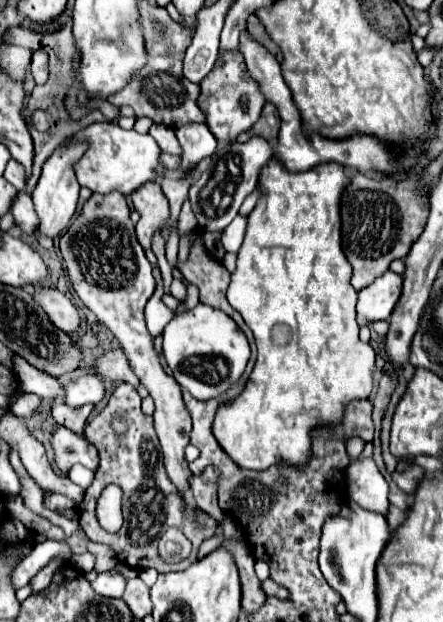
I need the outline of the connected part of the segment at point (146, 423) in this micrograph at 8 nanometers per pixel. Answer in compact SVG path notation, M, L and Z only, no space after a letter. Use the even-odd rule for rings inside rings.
M122 383L116 387L112 393L108 405L102 409L100 415L96 415L88 425L86 425L86 437L96 443L96 449L100 453L100 465L96 469L94 483L86 489L84 501L78 507L80 513L80 527L84 533L96 541L108 545L114 553L116 559L134 571L144 571L148 567L158 569L160 573L166 573L166 563L160 561L158 557L158 541L162 533L170 527L180 529L186 533L190 539L194 539L194 527L192 523L186 521L186 505L184 499L178 495L178 489L174 483L170 483L170 477L166 475L164 463L162 463L162 453L158 447L158 437L154 431L154 419L144 415L140 409L140 395L136 389L128 383ZM122 413L128 419L128 431L124 435L114 435L110 429L110 417ZM110 483L116 483L124 489L124 525L118 533L108 533L104 531L98 521L96 521L96 501L102 493L102 489Z

